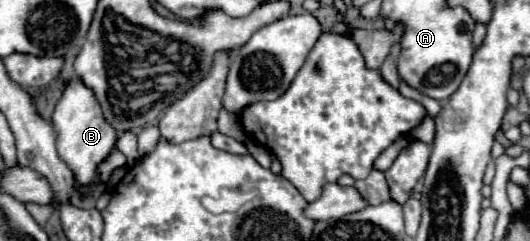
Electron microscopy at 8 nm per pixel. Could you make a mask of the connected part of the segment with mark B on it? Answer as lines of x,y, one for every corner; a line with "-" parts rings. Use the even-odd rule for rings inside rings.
73,78
67,82
55,112
53,112
53,124
57,130
57,150
59,156
71,166
73,176
79,184
89,184
95,178
95,168
103,158
113,150
117,132
115,128
105,120
101,104
95,98
95,92
83,84
83,80

